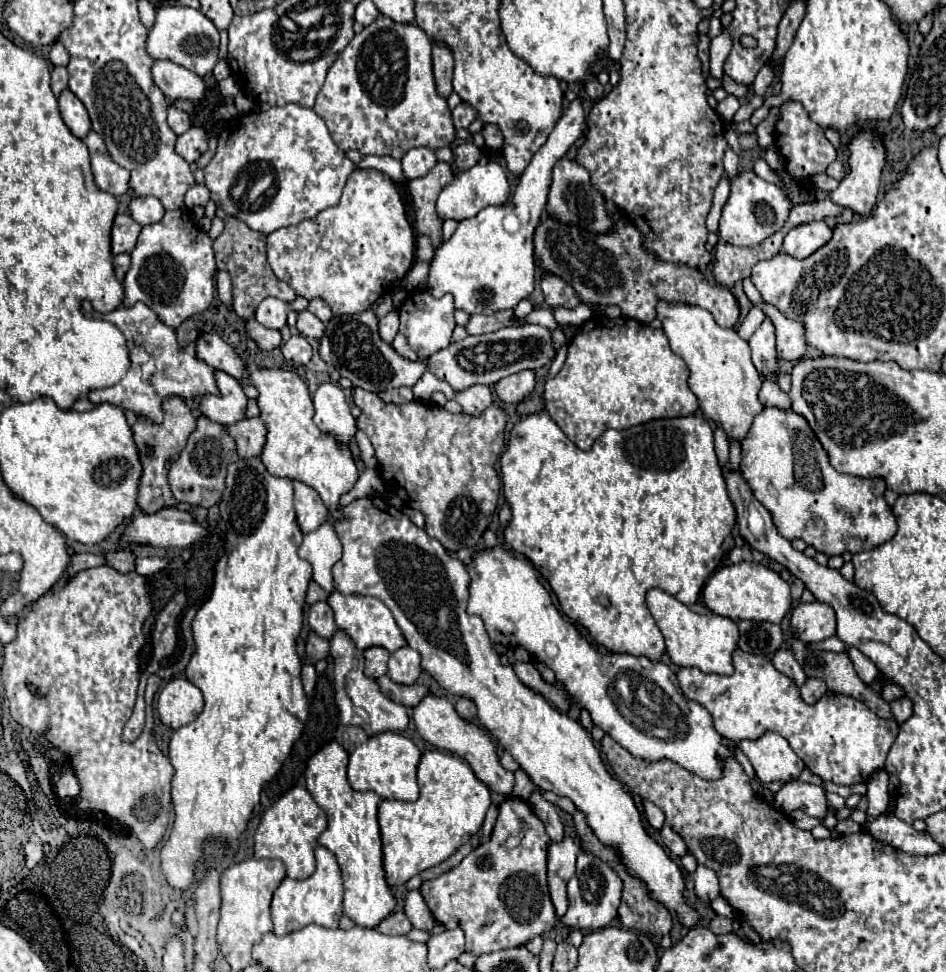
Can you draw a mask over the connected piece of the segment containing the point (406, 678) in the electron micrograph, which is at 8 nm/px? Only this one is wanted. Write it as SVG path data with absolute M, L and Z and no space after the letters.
M408 645L394 651L388 661L388 675L396 683L412 685L420 675L420 653Z

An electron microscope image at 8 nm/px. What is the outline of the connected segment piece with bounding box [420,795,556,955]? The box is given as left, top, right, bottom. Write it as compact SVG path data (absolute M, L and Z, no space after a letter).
M510 795L498 807L498 821L490 841L468 853L458 867L426 881L420 893L436 923L446 929L460 927L464 931L466 951L470 953L482 955L526 945L556 925L556 913L546 885L548 845L550 837L528 801Z

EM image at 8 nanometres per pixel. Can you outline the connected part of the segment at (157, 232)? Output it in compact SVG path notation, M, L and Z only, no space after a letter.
M184 209L166 211L158 223L144 225L130 257L132 263L124 277L124 307L142 301L172 329L210 307L216 275L212 239L188 217Z

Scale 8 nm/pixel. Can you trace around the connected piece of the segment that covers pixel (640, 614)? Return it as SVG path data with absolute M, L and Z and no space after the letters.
M540 411L534 415L522 417L512 427L508 447L502 453L500 465L502 465L500 471L502 471L504 495L506 495L506 501L512 511L510 525L504 529L504 537L506 537L506 543L510 545L510 549L516 553L522 553L528 561L532 561L546 575L556 597L560 593L560 609L572 621L586 627L590 631L590 635L596 639L596 643L600 643L602 647L606 647L612 653L646 655L654 663L660 661L662 653L666 651L666 645L664 645L664 637L662 637L660 629L656 627L654 617L650 615L650 611L646 607L646 601L644 601L646 591L652 587L658 587L686 605L696 603L706 579L720 567L722 557L724 557L722 543L730 535L730 531L736 523L736 509L728 497L724 475L722 475L722 469L720 469L716 453L714 453L714 431L712 431L710 423L702 415L688 415L688 417L676 417L676 419L650 421L650 423L642 423L642 425L636 425L636 427L630 427L624 431L608 429L594 441L592 449L582 451L562 433L562 429L550 419L550 415L546 411Z

